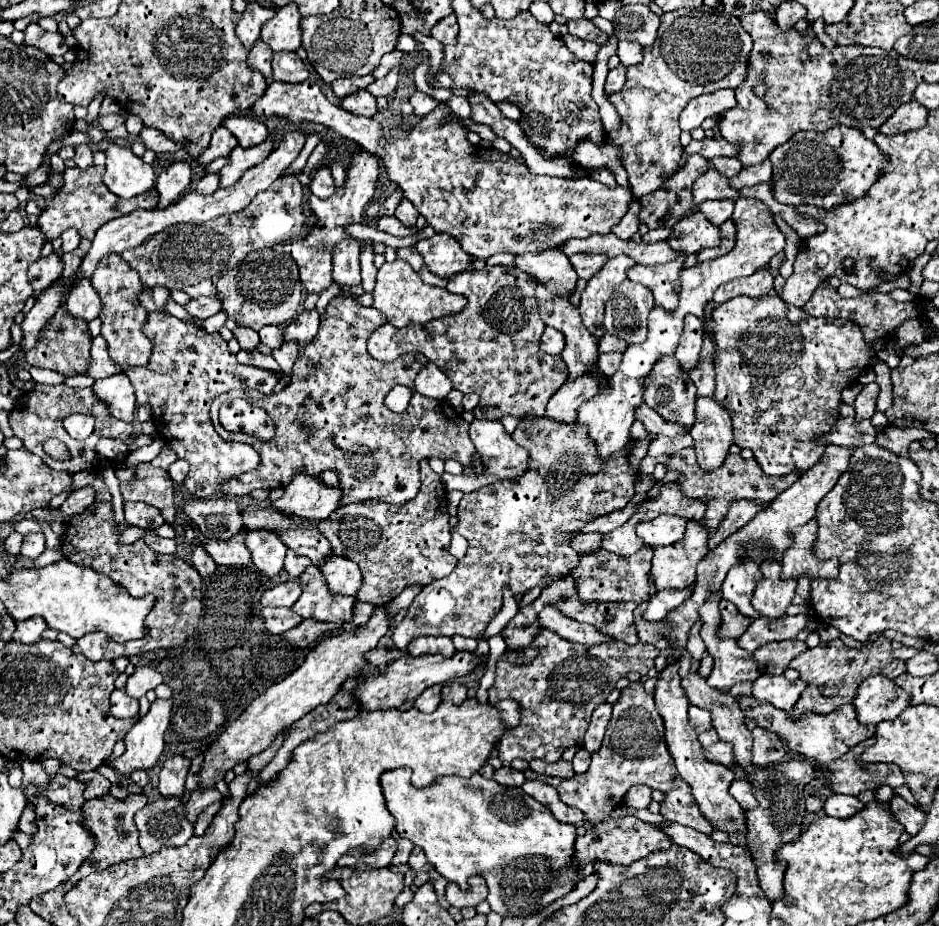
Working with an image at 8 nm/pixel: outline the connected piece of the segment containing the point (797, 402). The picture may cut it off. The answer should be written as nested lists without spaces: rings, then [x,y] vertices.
[[[768,294],[762,298],[736,296],[720,304],[712,312],[710,330],[716,340],[714,396],[732,410],[734,442],[740,448],[750,448],[754,460],[768,476],[806,472],[824,454],[824,446],[818,444],[820,438],[840,420],[840,392],[854,384],[876,356],[872,346],[864,340],[860,326],[850,320],[812,318],[802,308],[786,304],[776,294]]]

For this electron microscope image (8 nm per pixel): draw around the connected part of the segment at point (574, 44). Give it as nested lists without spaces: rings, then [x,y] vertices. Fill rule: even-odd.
[[[566,34],[566,36],[564,36],[564,44],[568,46],[568,50],[570,50],[578,60],[584,60],[584,62],[590,62],[590,64],[596,62],[596,54],[598,54],[598,48],[600,48],[596,42],[588,42],[588,40],[576,38],[576,36],[572,36],[572,34]]]

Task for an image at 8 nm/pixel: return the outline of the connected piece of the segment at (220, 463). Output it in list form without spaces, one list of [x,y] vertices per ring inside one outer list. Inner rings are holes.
[[[152,312],[142,332],[154,342],[150,362],[144,368],[124,372],[136,390],[136,404],[148,404],[152,408],[152,422],[166,446],[170,446],[178,458],[188,460],[190,472],[184,480],[188,492],[196,498],[216,496],[216,488],[220,488],[224,480],[256,470],[260,456],[250,444],[226,442],[218,436],[210,420],[214,398],[236,388],[256,388],[264,394],[272,394],[282,374],[240,364],[218,332],[208,334],[204,328],[182,322],[166,312]]]

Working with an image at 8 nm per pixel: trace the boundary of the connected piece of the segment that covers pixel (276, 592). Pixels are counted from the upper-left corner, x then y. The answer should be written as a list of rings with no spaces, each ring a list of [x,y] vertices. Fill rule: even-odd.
[[[288,580],[288,582],[282,582],[270,590],[266,590],[263,593],[260,603],[263,607],[288,607],[291,608],[294,602],[298,600],[300,596],[300,584],[298,580]]]

